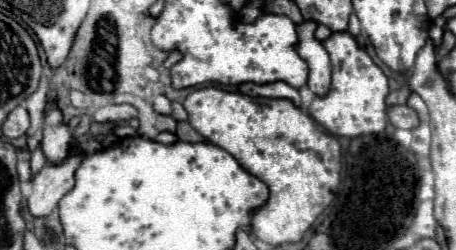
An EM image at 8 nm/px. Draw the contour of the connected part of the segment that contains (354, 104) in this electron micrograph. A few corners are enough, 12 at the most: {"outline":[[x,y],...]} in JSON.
{"outline":[[354,37],[324,41],[332,85],[308,115],[328,133],[386,127],[388,79]]}

